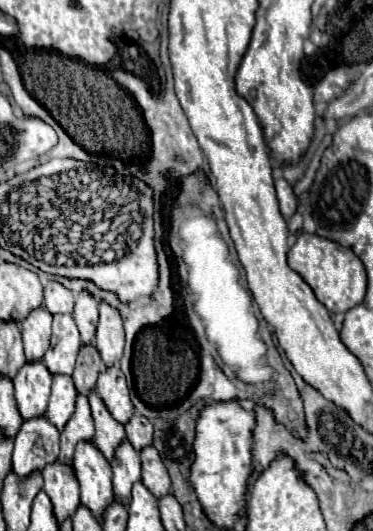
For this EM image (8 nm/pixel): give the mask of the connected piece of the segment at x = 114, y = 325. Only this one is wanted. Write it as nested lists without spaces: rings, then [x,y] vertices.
[[[101,302],[95,346],[99,348],[105,366],[117,364],[121,360],[123,344],[125,344],[125,332],[123,332],[123,318],[119,310],[107,302]]]

